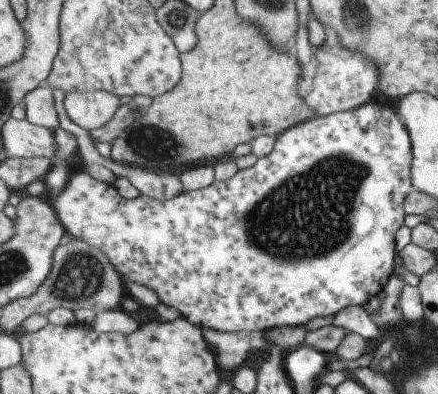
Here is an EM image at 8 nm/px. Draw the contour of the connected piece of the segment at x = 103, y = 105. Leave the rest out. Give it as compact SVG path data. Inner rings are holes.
M105 90L90 91L88 94L68 93L64 98L64 107L68 118L88 132L98 131L105 124L112 122L114 114L118 112L121 105L122 100L117 94Z

